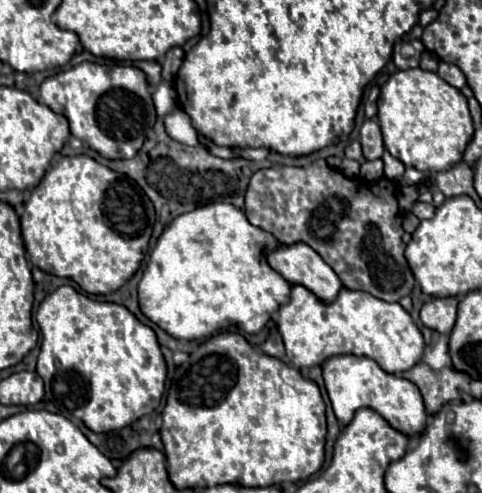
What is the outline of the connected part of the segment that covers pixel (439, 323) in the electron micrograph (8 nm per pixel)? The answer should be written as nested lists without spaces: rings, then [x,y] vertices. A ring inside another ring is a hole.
[[[436,297],[424,303],[420,311],[420,321],[438,333],[448,333],[456,323],[456,315],[458,315],[456,297]]]

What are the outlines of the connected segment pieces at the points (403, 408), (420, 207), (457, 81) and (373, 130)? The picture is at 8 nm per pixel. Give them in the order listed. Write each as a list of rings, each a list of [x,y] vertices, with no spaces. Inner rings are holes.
[[[334,355],[322,365],[322,369],[324,369],[326,391],[328,391],[332,409],[340,423],[344,423],[344,425],[350,423],[356,409],[370,407],[370,409],[378,411],[394,429],[398,429],[406,435],[418,437],[424,431],[426,409],[422,403],[422,395],[412,381],[408,381],[400,375],[386,373],[380,369],[380,365],[374,359],[360,357],[360,355]]]
[[[416,201],[414,207],[412,207],[412,213],[418,217],[418,219],[430,219],[434,215],[436,207],[434,205],[428,205],[428,203],[422,203],[422,201]]]
[[[440,63],[438,75],[440,75],[446,83],[450,83],[452,87],[456,87],[456,89],[462,89],[462,87],[466,85],[466,77],[464,77],[464,73],[460,71],[460,67],[456,67],[456,65]]]
[[[366,119],[362,129],[360,129],[360,145],[362,145],[362,153],[364,159],[372,161],[372,159],[380,159],[384,153],[384,143],[382,143],[382,135],[380,135],[380,125],[374,119]]]

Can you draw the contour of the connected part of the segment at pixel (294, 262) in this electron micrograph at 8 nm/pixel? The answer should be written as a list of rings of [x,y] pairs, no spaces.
[[[306,243],[278,245],[266,255],[268,265],[278,271],[292,285],[304,285],[316,293],[324,303],[336,299],[342,283],[332,267]]]

